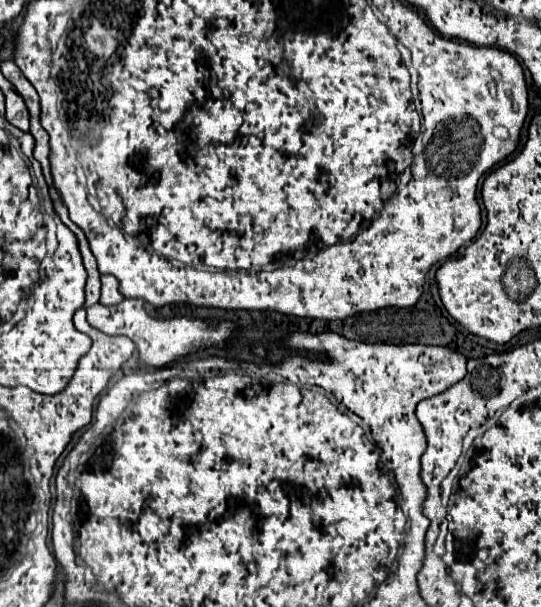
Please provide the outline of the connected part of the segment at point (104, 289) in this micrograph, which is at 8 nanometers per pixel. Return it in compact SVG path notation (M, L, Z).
M101 275L101 303L103 305L117 305L121 303L125 297L121 295L121 291L117 291L117 279L113 279L113 275Z

